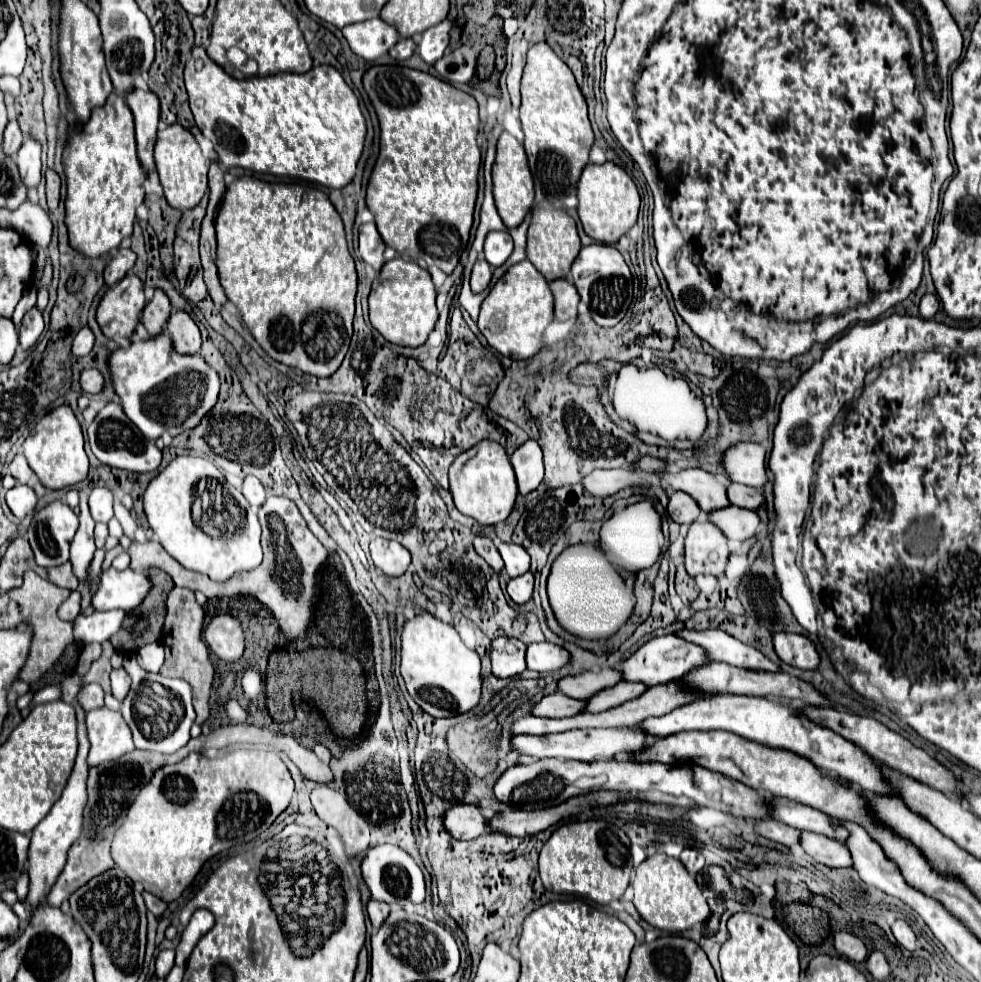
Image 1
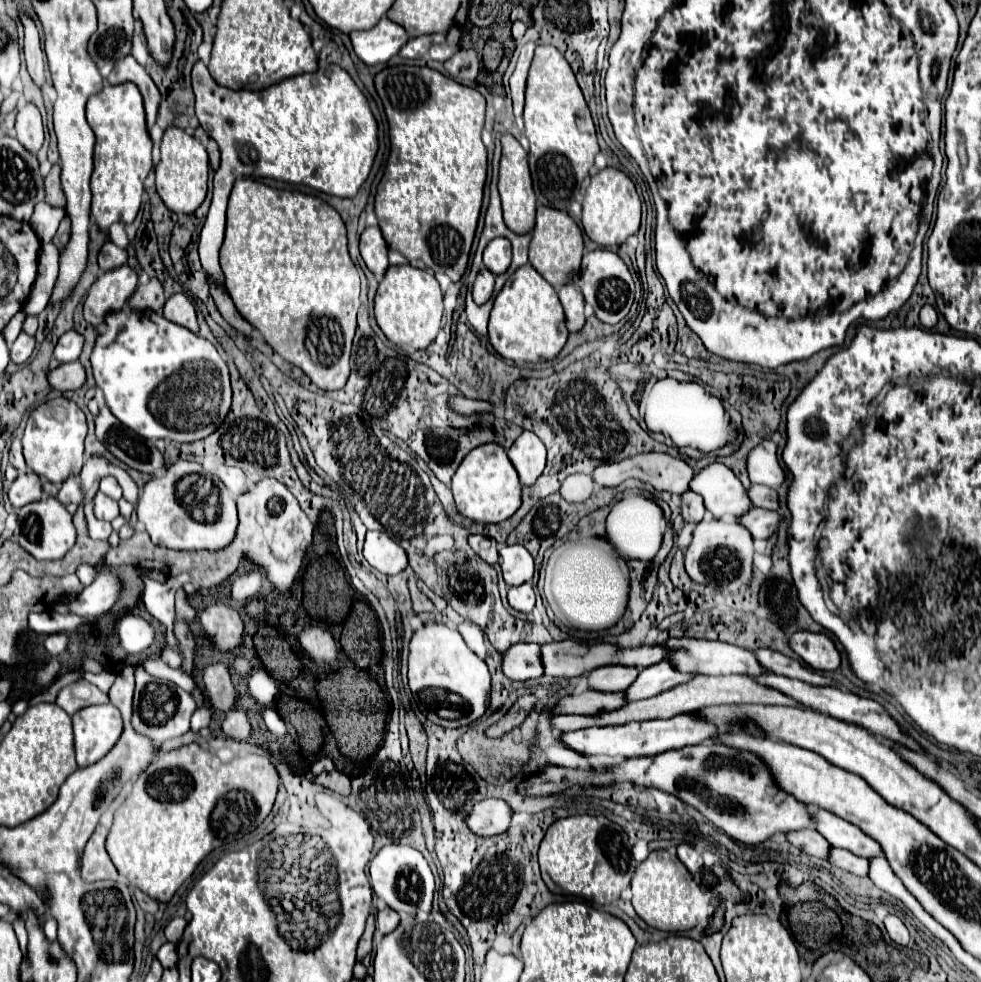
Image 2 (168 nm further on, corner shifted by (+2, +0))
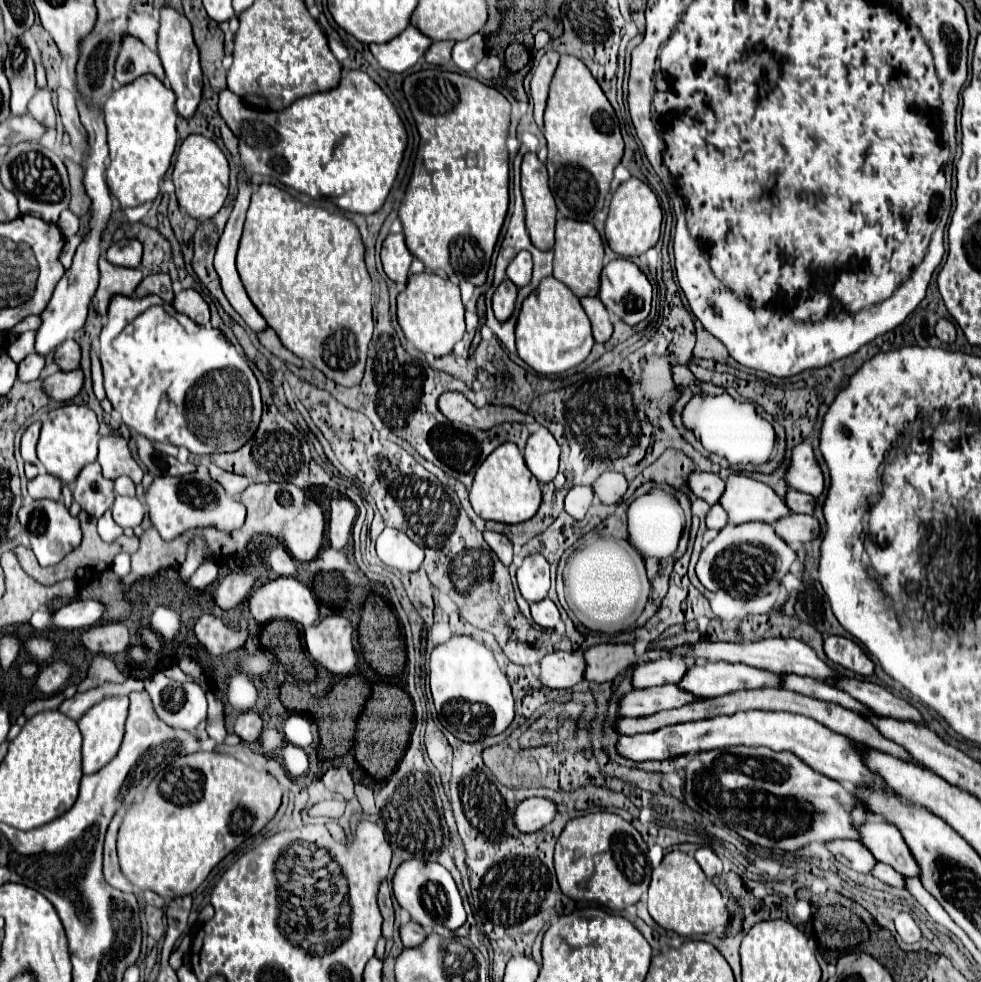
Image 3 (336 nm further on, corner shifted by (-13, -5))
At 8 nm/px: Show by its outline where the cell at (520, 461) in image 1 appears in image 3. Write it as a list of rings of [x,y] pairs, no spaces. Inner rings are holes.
[[[540,427],[528,437],[524,461],[540,483],[550,483],[558,475],[558,459],[560,447],[546,427]]]

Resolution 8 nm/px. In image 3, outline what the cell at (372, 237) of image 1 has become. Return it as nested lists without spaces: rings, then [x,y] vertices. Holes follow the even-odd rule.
[[[388,235],[382,243],[382,267],[384,273],[398,285],[404,285],[408,279],[408,267],[412,261],[412,253],[404,243],[404,235]]]

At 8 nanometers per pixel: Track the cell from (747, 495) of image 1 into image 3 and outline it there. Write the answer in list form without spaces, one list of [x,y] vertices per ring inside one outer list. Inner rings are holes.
[[[790,489],[784,495],[784,503],[792,513],[812,513],[812,509],[814,509],[814,497],[794,491],[794,489]]]

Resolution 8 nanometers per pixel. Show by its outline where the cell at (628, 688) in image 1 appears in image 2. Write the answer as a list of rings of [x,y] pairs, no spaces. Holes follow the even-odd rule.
[[[663,660],[659,664],[647,666],[641,670],[639,678],[625,690],[627,692],[627,700],[641,700],[641,698],[651,698],[657,696],[673,686],[685,684],[689,680],[693,680],[697,674],[681,674],[679,670],[673,668],[673,664],[669,660]]]

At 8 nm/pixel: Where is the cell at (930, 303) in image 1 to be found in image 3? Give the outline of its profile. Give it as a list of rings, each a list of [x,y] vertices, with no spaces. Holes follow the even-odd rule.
[[[938,319],[936,323],[936,337],[944,343],[952,343],[956,339],[956,329],[950,319]]]

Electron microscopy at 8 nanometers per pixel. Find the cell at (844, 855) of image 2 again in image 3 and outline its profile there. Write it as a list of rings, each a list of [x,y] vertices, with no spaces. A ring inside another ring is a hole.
[[[876,863],[872,869],[872,875],[892,887],[904,887],[904,877],[900,873],[896,873],[892,867],[884,865],[884,863]]]

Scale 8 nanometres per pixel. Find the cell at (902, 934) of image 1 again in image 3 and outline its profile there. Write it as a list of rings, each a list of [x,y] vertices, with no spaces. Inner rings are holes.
[[[900,913],[894,919],[894,923],[896,923],[896,931],[898,931],[898,935],[902,937],[904,943],[916,943],[916,941],[920,941],[922,933],[920,933],[920,929],[918,929],[918,925],[912,919],[910,913]]]

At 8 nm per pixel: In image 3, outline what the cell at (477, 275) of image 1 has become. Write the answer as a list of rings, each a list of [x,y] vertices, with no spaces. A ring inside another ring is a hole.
[[[504,279],[492,297],[492,309],[496,319],[506,321],[514,311],[514,301],[516,301],[516,285],[510,279]]]

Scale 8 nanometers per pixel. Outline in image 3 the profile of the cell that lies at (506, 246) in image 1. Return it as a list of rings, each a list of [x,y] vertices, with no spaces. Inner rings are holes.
[[[520,251],[512,263],[506,269],[508,279],[516,285],[516,287],[524,287],[528,283],[528,279],[532,277],[532,257],[528,251]]]

